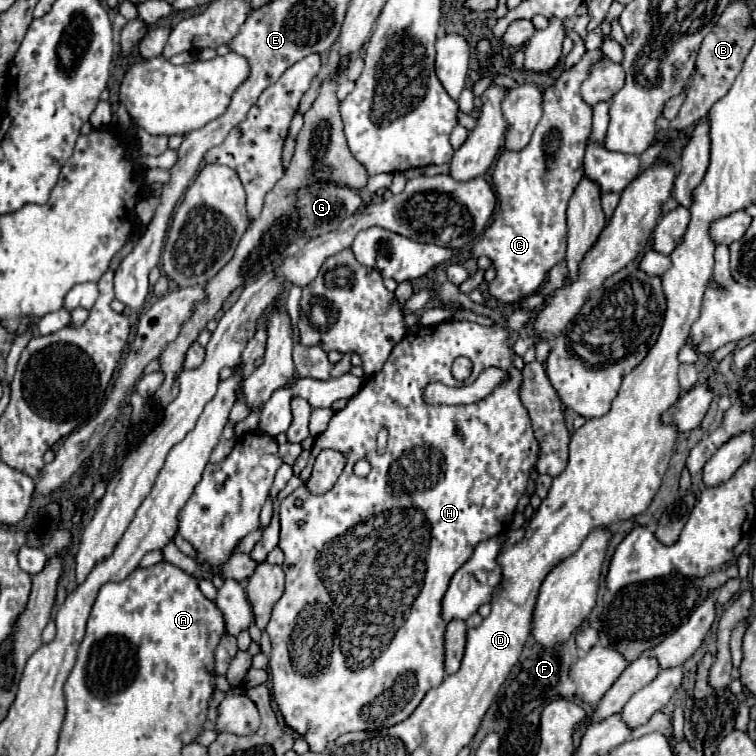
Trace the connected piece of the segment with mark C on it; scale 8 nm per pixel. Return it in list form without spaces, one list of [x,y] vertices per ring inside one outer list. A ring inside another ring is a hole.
[[[593,49],[577,65],[563,69],[559,79],[541,91],[543,117],[529,145],[519,153],[503,151],[497,159],[493,185],[501,213],[473,247],[473,257],[487,255],[497,267],[497,277],[489,283],[489,293],[503,303],[519,303],[533,295],[543,285],[549,269],[565,259],[565,213],[575,187],[583,179],[583,155],[593,113],[581,99],[579,89],[599,59],[603,59],[603,53]]]

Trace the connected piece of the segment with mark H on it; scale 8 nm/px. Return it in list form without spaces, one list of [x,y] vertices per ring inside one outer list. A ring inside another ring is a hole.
[[[443,321],[443,323],[433,325],[433,327],[419,327],[415,331],[409,331],[393,347],[393,351],[391,351],[389,359],[385,361],[383,369],[377,375],[373,375],[365,381],[361,391],[349,399],[347,407],[337,411],[331,417],[329,429],[315,439],[309,463],[301,471],[301,479],[303,481],[309,479],[313,461],[323,449],[337,449],[347,457],[347,467],[341,473],[341,477],[337,479],[337,483],[333,485],[333,489],[329,489],[323,495],[313,495],[307,489],[307,485],[301,485],[299,489],[295,489],[281,503],[281,541],[279,541],[279,547],[285,553],[285,561],[281,565],[283,571],[285,571],[285,593],[275,603],[271,621],[265,629],[269,639],[271,639],[271,663],[269,663],[269,667],[271,667],[271,679],[273,679],[273,699],[277,701],[285,723],[307,739],[311,751],[323,751],[329,741],[337,739],[339,735],[343,735],[347,731],[377,731],[377,729],[393,727],[393,725],[405,721],[417,709],[417,705],[421,703],[425,693],[429,689],[437,687],[443,681],[443,677],[445,677],[445,627],[447,627],[447,623],[441,615],[441,601],[445,597],[449,581],[451,581],[453,573],[471,557],[471,553],[473,553],[473,549],[479,541],[485,541],[485,539],[509,529],[509,523],[511,523],[513,513],[515,513],[515,505],[525,495],[529,471],[535,467],[535,463],[539,459],[539,443],[535,439],[529,413],[527,413],[527,409],[525,409],[525,405],[519,397],[523,375],[513,365],[513,359],[515,359],[515,353],[513,353],[513,347],[509,343],[509,331],[503,329],[503,327],[483,327],[483,325],[477,325],[477,323],[471,323],[471,321]],[[461,355],[465,355],[473,361],[473,373],[467,381],[457,381],[451,375],[451,363],[453,363],[453,359],[457,359]],[[493,365],[509,371],[511,379],[509,379],[509,383],[503,383],[495,393],[491,393],[489,397],[485,397],[477,403],[453,405],[453,407],[449,407],[449,405],[427,405],[421,397],[425,383],[441,381],[449,387],[465,387],[465,385],[471,385],[485,367],[493,367]],[[381,427],[389,429],[389,443],[387,443],[385,453],[379,453],[377,443],[375,443],[377,431]],[[361,459],[367,459],[371,463],[371,473],[367,477],[357,477],[353,473],[355,463],[361,461]],[[295,499],[303,499],[303,507],[295,507]],[[297,519],[305,521],[305,525],[301,529],[295,527]],[[407,621],[415,623],[415,625],[419,625],[419,621],[421,621],[421,635],[399,635],[399,629]]]

